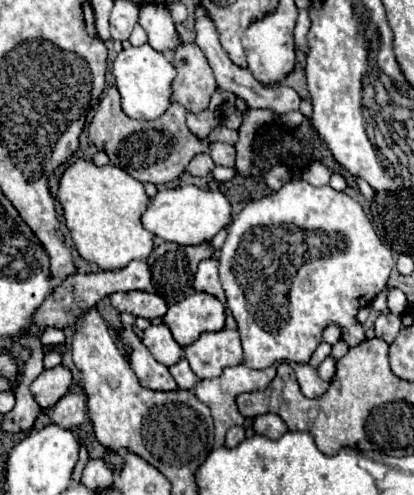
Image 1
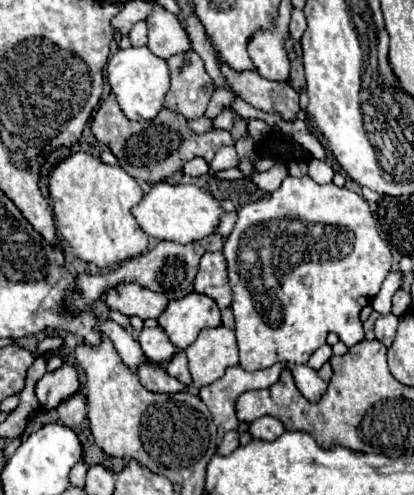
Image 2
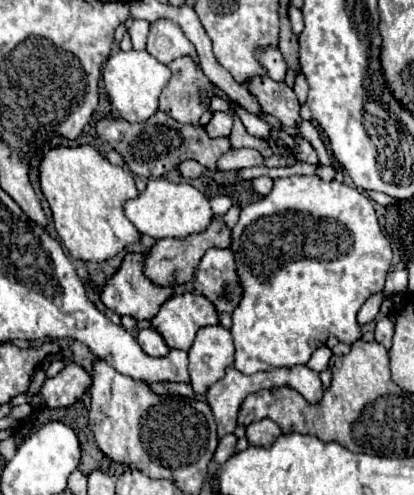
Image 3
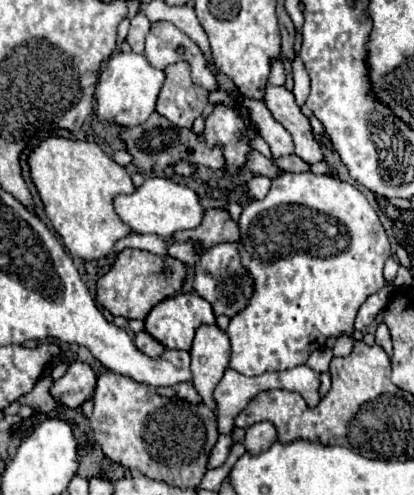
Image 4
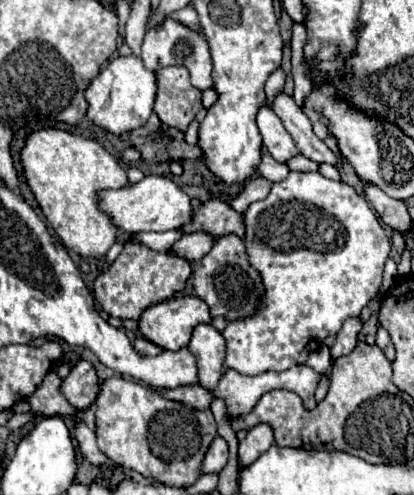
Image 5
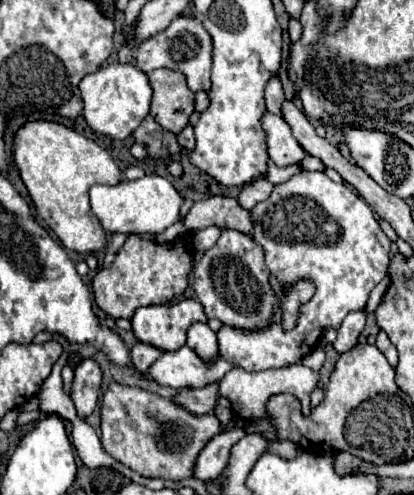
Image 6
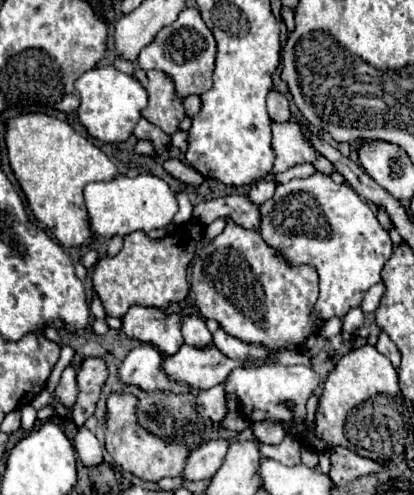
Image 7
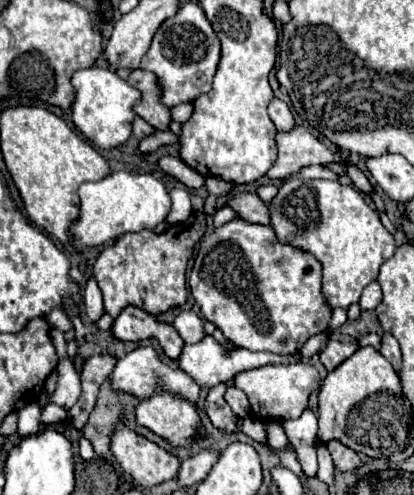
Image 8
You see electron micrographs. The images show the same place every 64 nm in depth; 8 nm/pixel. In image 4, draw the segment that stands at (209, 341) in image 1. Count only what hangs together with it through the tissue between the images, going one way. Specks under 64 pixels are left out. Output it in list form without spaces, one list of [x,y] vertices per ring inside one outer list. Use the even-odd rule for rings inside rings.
[[[202,324],[196,330],[194,344],[190,348],[192,356],[192,384],[196,392],[202,396],[202,402],[216,410],[216,402],[212,398],[212,392],[220,378],[224,376],[224,370],[230,362],[230,340],[226,332],[222,332],[218,326],[206,326]]]

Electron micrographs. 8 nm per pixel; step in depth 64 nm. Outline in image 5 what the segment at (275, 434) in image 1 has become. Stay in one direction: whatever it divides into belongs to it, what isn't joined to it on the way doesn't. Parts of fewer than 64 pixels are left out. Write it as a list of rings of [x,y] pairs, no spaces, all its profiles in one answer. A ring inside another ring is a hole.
[[[258,424],[258,426],[250,428],[246,438],[238,446],[240,464],[252,464],[272,444],[274,444],[274,432],[268,424]]]

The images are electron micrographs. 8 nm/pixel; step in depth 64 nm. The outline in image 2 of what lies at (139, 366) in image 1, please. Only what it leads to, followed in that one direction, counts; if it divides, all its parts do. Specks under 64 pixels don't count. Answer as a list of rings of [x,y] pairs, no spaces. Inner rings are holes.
[[[144,362],[144,364],[140,364],[140,368],[138,368],[136,374],[138,374],[142,386],[148,388],[150,392],[184,392],[184,390],[188,390],[176,378],[168,376],[168,372],[164,370],[164,366],[160,366],[156,362]]]

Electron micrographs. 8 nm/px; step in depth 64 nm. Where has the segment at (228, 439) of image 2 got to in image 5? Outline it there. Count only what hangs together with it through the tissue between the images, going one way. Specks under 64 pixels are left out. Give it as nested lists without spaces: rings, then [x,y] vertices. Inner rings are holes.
[[[216,436],[212,446],[208,448],[208,454],[204,458],[202,464],[202,472],[210,474],[210,472],[220,472],[228,462],[228,444],[222,436]]]

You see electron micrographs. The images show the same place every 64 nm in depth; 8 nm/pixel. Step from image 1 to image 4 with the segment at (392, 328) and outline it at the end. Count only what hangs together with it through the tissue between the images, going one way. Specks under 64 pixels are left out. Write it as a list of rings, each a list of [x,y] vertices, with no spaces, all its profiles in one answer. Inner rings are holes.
[[[384,322],[378,324],[378,330],[376,330],[376,344],[380,344],[384,348],[386,354],[392,354],[392,342],[390,342],[390,332],[388,332],[388,326]]]

